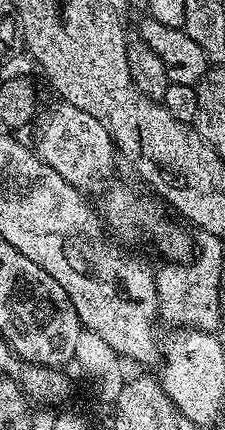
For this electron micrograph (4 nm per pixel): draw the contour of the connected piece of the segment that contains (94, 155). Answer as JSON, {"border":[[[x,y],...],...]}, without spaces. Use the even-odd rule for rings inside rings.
{"border":[[[61,100],[56,103],[58,106],[54,110],[49,110],[45,114],[45,119],[41,122],[41,127],[37,130],[36,153],[41,155],[41,159],[59,176],[63,176],[71,185],[78,188],[85,188],[88,182],[97,182],[100,178],[105,178],[113,170],[113,154],[115,147],[113,138],[83,108],[75,108],[69,102]]]}

